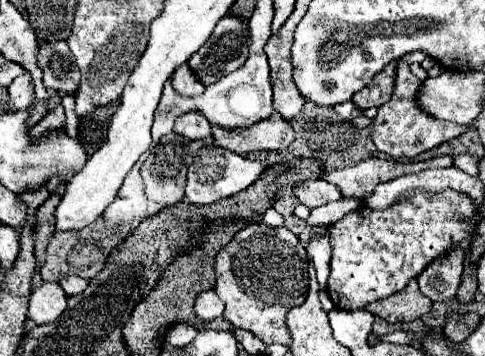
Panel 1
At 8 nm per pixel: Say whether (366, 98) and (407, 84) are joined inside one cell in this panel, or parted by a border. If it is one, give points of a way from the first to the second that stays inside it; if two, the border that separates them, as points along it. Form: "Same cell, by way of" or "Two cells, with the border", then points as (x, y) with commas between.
Two cells, with the border (379, 108), (381, 107), (381, 105), (388, 103), (391, 100), (391, 97), (393, 96), (398, 60)

